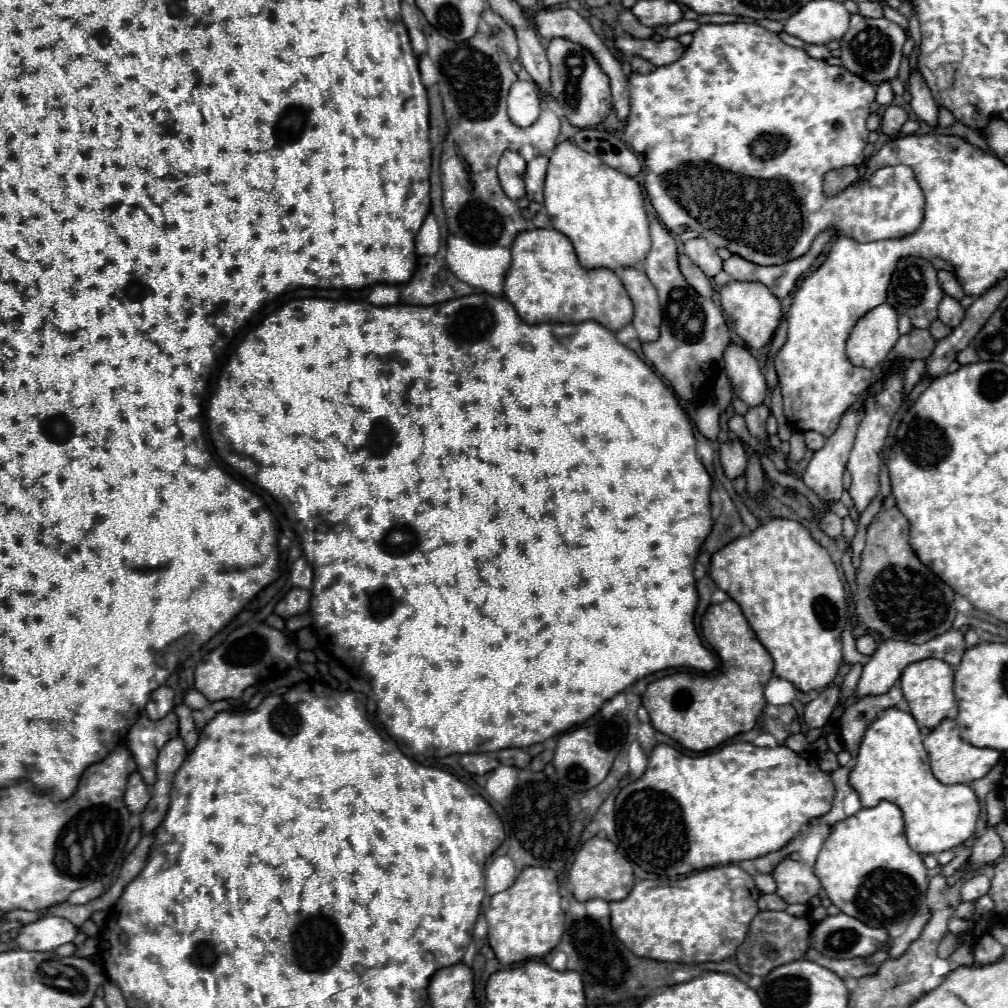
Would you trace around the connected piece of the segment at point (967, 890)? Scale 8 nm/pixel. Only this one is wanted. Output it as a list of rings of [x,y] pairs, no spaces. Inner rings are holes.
[[[976,874],[960,886],[960,896],[962,896],[962,900],[974,902],[980,896],[984,896],[988,892],[988,888],[990,888],[990,878],[984,876],[984,874]]]

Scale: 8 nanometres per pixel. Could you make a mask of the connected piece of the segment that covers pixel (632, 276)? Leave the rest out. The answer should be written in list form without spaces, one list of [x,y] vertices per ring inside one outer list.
[[[620,268],[618,276],[634,304],[634,328],[640,342],[652,342],[660,336],[660,302],[656,288],[640,268]]]

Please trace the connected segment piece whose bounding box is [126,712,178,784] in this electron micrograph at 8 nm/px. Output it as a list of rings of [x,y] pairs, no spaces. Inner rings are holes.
[[[170,712],[164,720],[156,722],[148,720],[148,716],[140,716],[138,722],[128,730],[126,744],[146,784],[156,782],[158,750],[172,738],[172,732],[176,730],[178,730],[178,718],[174,712]]]

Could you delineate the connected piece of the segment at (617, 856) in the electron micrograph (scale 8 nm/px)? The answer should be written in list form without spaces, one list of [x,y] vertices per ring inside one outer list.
[[[598,836],[584,842],[584,846],[576,854],[576,860],[568,872],[568,878],[574,886],[574,898],[580,902],[586,902],[592,898],[602,898],[608,902],[624,900],[634,886],[634,874],[632,874],[630,862],[618,852],[616,844]]]

